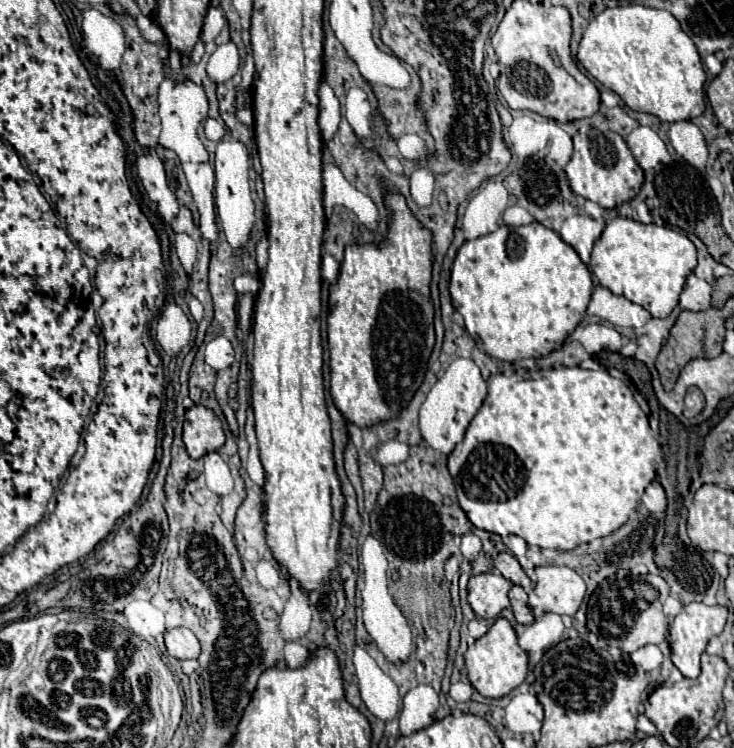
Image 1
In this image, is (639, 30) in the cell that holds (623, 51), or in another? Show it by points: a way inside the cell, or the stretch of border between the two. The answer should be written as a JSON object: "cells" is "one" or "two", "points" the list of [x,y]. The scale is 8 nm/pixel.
{"cells":"one","points":[[620,48]]}

